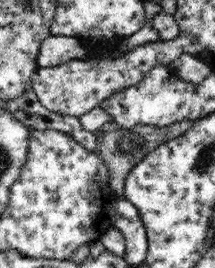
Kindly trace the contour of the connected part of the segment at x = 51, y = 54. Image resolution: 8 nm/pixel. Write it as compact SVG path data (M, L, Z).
M50 35L42 42L37 63L42 68L57 67L72 60L82 60L85 57L85 46L77 38Z

